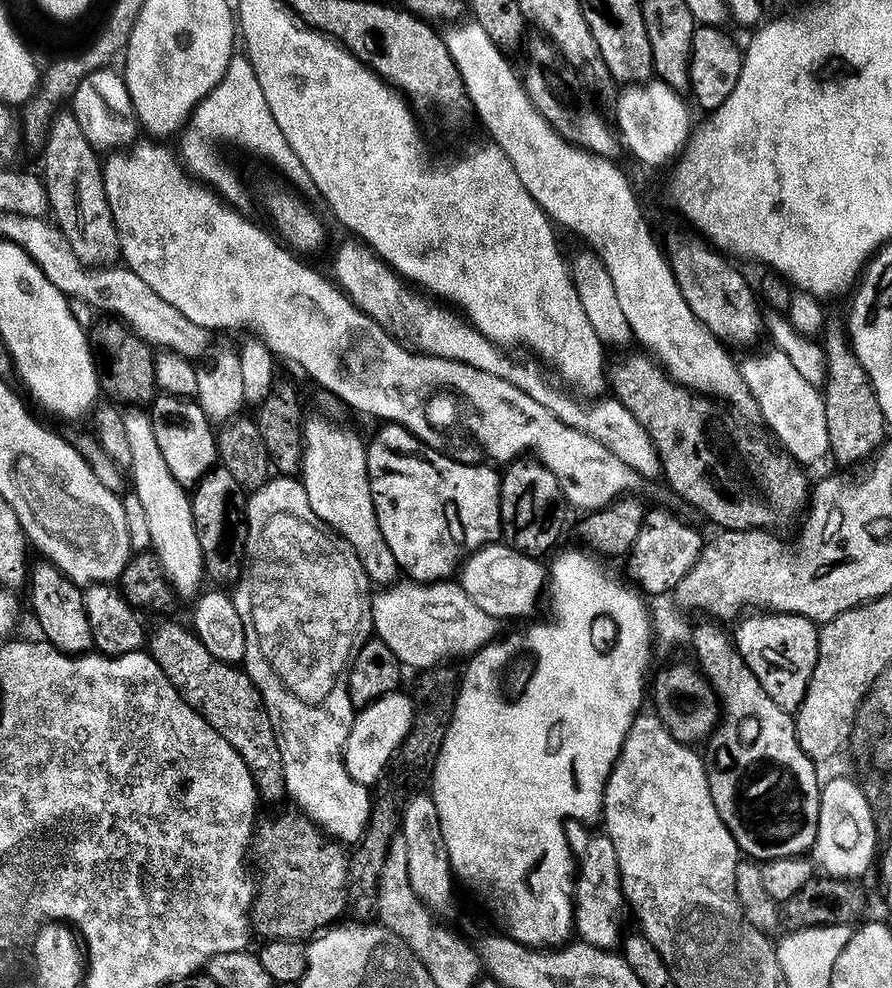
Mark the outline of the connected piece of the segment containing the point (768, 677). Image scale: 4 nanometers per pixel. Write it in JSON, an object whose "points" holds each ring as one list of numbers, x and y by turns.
{"points":[[760,610,748,615,739,621,740,629,736,634,734,632,736,649,774,702,784,710,795,713,807,692,818,658,817,625,792,612]]}

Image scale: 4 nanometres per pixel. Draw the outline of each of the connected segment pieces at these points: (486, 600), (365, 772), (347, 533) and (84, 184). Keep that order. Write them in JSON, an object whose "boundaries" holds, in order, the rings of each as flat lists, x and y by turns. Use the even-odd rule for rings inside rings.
{"boundaries":[[[490,542,473,551,460,568,458,583,480,610,497,620,528,615,540,594,540,579,544,576,542,563,535,557,512,549,503,542]],[[397,690,380,696,379,699,365,704,353,715,352,724,348,728,348,737,344,743,344,764,349,776,360,784,374,785,376,779,384,772,388,759,397,755,400,744,412,725,414,700,411,695,403,696]],[[332,423,329,428,312,428,308,437,303,439,303,499,308,500,309,506,312,507,311,515,321,525,331,529,360,559,364,573,373,585,391,585,397,579,398,569,394,554,390,554,390,546,386,546,386,538,382,538,374,502,371,500,365,441,362,439,356,444,360,436,352,440,356,435,355,431,338,426,336,431,332,432,335,426,336,424]],[[68,110,65,114,59,113,49,128,46,143,42,146,41,179,47,194,48,207,51,219,66,239,69,248,80,263,86,267,95,267,107,261,106,254,118,240,118,232,114,224,114,216,108,202,106,186,102,178,100,164,96,158,97,151,85,138,84,131,78,126,77,118]]]}

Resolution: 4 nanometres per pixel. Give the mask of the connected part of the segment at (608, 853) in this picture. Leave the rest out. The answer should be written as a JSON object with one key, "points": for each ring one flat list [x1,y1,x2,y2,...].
{"points":[[568,820,564,824,567,844,577,860,577,876,575,879,575,912,574,930,577,937,596,949,615,949,622,940,622,912,618,908,621,903,619,890,622,886,617,851,605,833,592,834,585,823,579,820]]}

